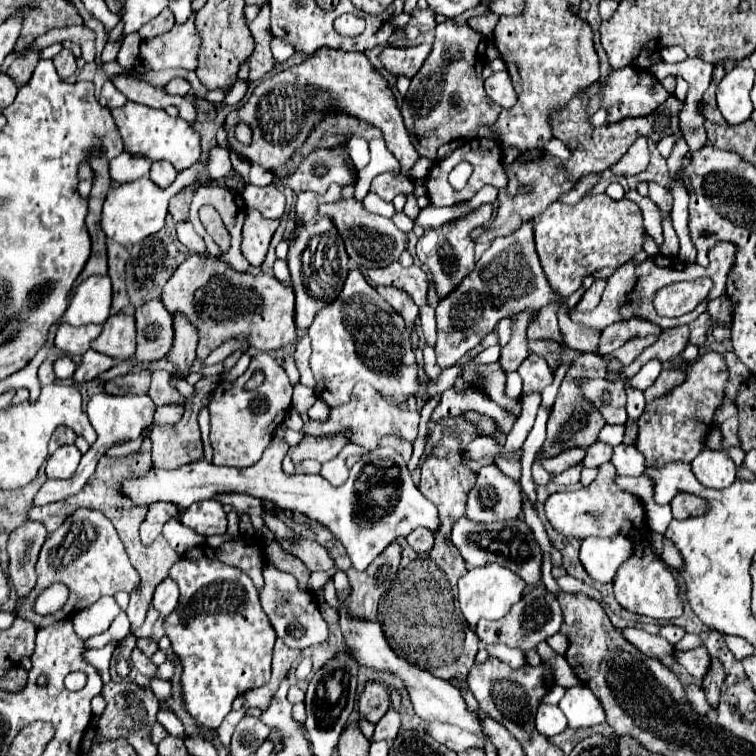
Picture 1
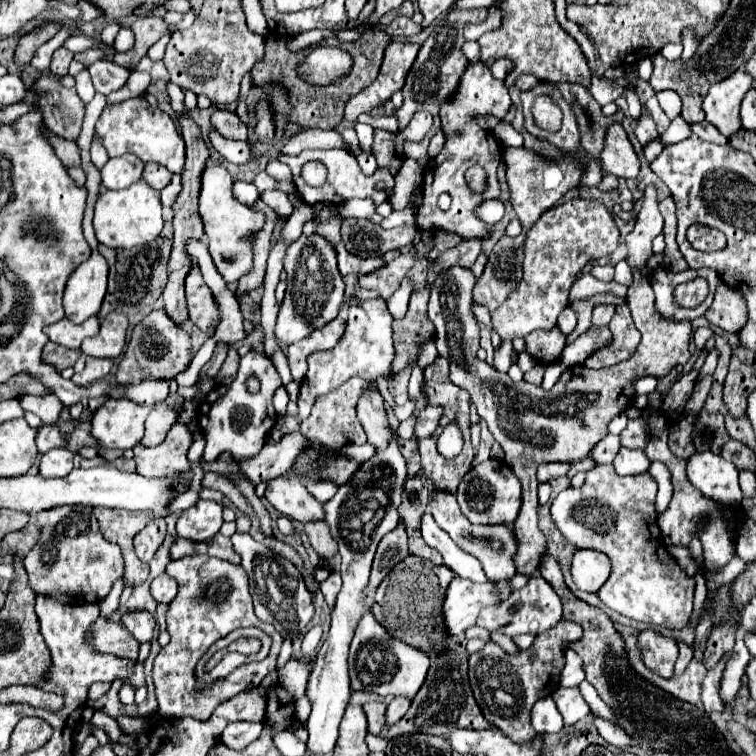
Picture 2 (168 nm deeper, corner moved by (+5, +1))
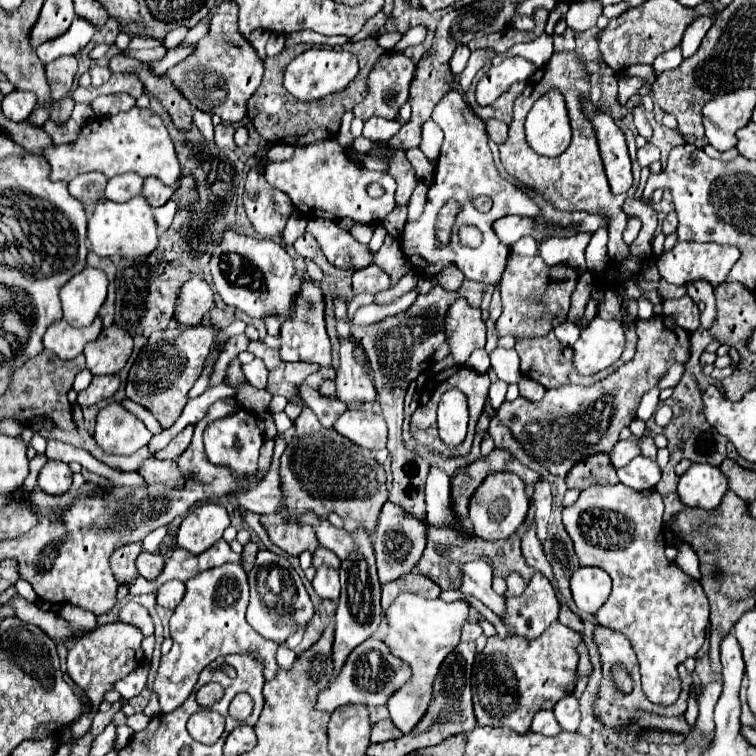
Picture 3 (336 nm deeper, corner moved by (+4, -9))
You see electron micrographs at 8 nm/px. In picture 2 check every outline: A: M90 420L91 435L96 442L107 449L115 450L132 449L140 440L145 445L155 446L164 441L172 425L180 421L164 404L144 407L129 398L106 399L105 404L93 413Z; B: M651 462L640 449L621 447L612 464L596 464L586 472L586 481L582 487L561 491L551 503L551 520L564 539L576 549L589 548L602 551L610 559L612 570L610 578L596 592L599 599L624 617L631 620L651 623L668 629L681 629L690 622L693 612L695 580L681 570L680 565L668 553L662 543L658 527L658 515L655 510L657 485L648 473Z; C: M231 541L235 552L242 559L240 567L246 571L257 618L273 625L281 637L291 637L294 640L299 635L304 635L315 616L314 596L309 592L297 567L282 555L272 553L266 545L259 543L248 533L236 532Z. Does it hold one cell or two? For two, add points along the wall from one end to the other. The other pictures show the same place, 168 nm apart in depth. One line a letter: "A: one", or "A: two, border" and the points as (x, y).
A: two, border (155, 407), (146, 416), (143, 423), (142, 439)
B: two, border (612, 463), (613, 468), (622, 475), (647, 472)
C: one

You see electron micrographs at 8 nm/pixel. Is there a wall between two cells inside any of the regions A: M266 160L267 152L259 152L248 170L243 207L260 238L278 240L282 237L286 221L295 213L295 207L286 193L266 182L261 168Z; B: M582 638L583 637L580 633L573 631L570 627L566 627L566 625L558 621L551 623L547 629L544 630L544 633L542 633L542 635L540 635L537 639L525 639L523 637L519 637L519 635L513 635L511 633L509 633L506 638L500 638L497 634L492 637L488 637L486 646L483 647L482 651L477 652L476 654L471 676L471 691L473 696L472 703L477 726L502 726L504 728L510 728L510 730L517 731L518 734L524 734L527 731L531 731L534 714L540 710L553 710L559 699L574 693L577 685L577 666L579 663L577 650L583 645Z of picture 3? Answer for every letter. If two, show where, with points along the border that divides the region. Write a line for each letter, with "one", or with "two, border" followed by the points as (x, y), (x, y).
A: one
B: one

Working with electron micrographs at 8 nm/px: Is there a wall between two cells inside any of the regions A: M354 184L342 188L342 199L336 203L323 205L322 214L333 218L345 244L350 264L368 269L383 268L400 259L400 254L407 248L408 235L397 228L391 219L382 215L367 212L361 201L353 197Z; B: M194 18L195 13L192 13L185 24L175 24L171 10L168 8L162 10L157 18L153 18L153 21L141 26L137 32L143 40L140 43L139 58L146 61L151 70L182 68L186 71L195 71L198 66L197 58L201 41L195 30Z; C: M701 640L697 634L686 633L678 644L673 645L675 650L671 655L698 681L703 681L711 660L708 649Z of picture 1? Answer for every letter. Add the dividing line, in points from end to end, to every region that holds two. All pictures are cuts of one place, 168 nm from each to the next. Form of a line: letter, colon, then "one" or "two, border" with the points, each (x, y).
A: one
B: two, border (175, 24), (167, 31), (143, 40)
C: two, border (702, 645), (690, 649), (675, 650)

